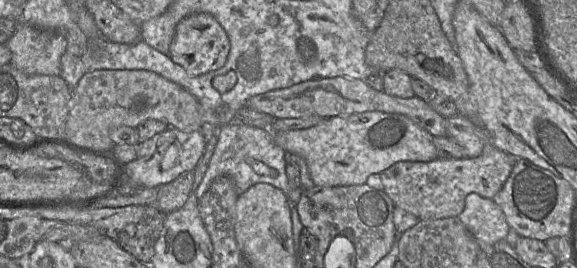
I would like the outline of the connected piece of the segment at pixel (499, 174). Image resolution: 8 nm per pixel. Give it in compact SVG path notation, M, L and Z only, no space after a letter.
M487 133L487 142L484 145L482 153L475 158L459 158L459 159L444 159L436 158L435 160L429 162L420 161L399 161L388 167L386 170L380 173L380 179L383 184L383 191L390 197L395 207L399 207L404 211L415 215L419 220L429 220L429 219L442 219L449 217L458 217L465 207L465 198L470 193L477 193L484 198L493 199L493 197L501 190L504 183L508 179L511 171L513 169L515 160L520 157L515 157L512 154L508 154L498 148L496 148L493 143L489 140L489 134Z

